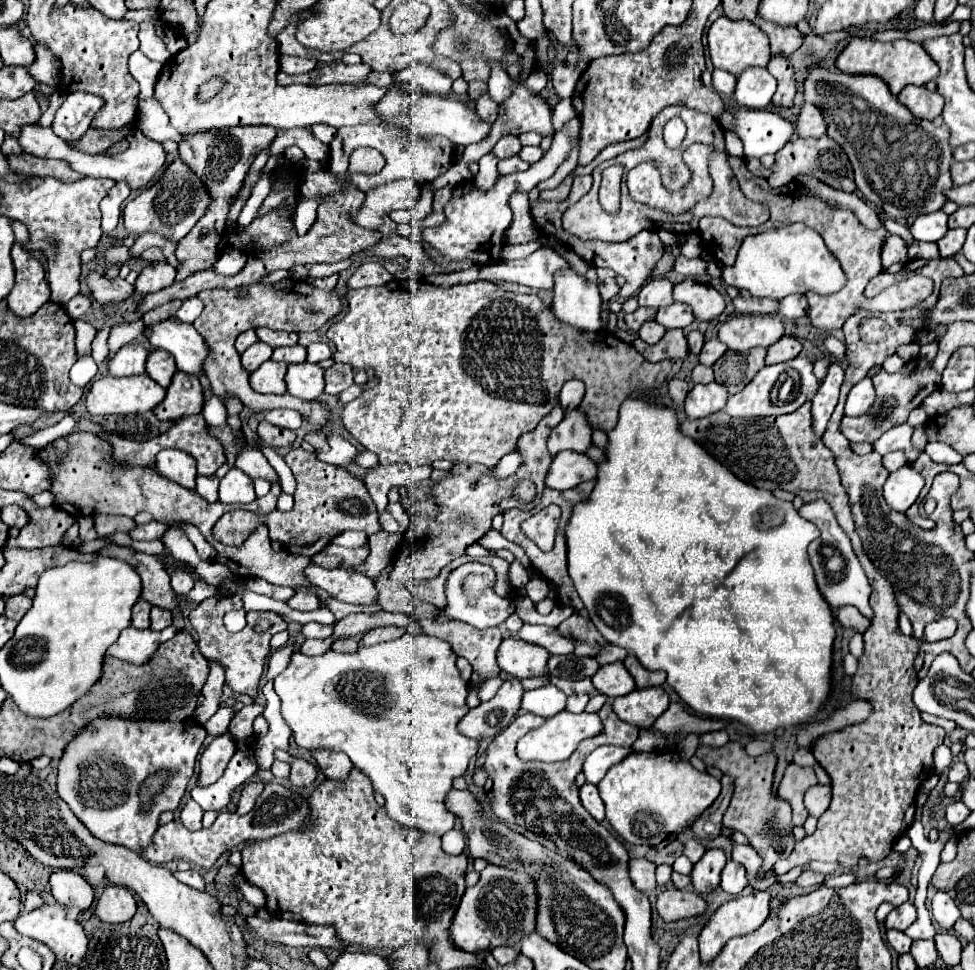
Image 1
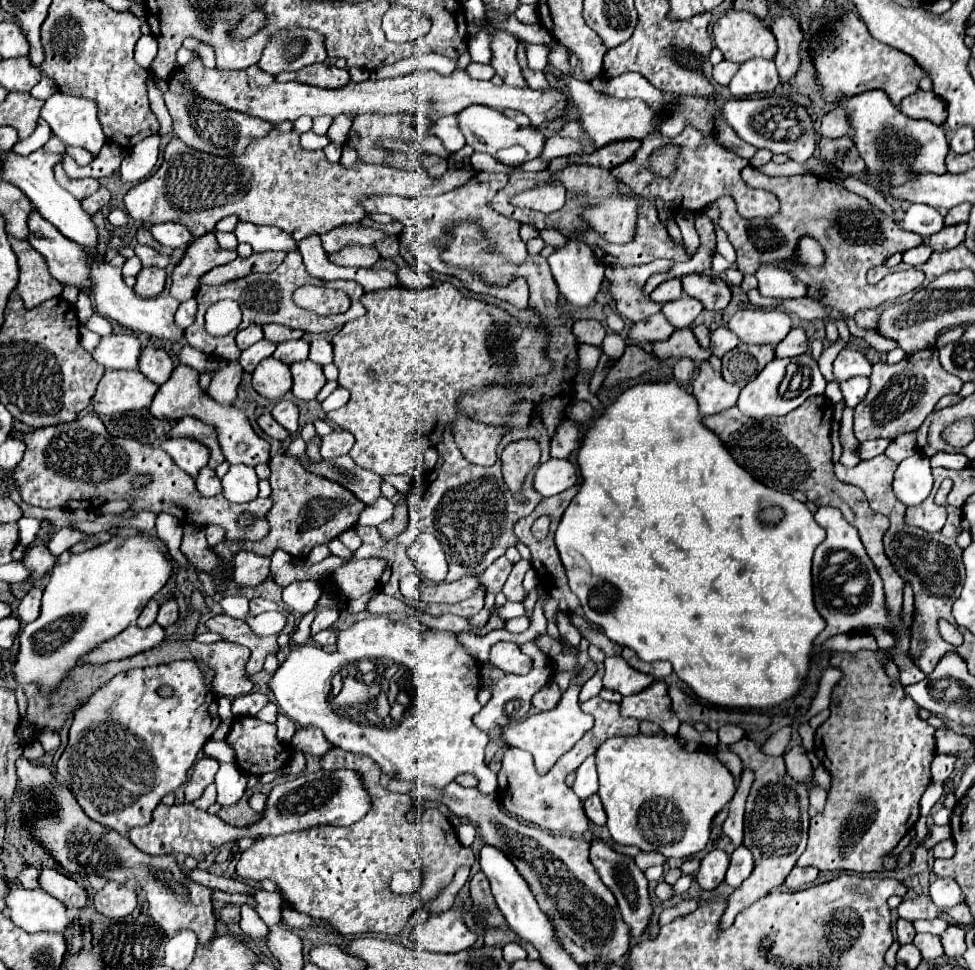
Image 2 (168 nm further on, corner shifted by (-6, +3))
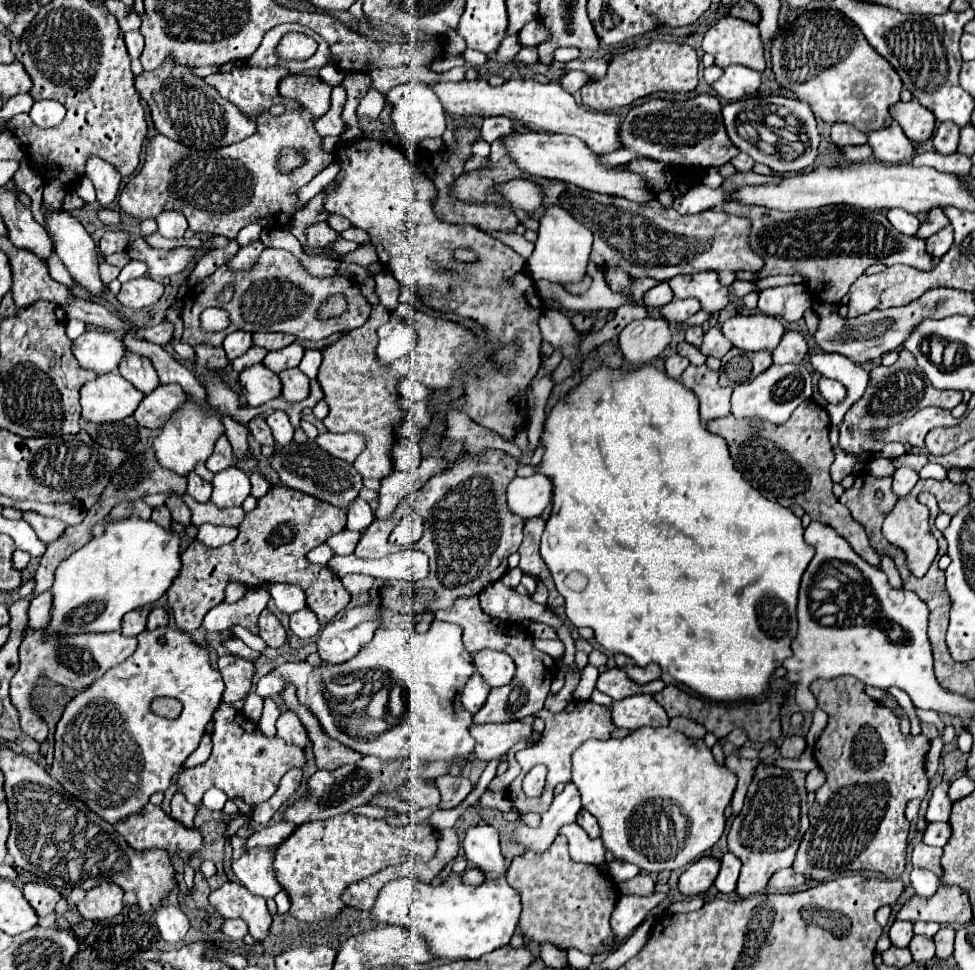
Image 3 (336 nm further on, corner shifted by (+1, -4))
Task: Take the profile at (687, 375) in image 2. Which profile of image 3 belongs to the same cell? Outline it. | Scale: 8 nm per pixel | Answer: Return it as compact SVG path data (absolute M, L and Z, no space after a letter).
M671 354L671 356L665 360L665 372L667 372L671 378L681 378L681 374L685 372L687 366L689 366L689 360L685 360L685 358L679 356L679 354Z

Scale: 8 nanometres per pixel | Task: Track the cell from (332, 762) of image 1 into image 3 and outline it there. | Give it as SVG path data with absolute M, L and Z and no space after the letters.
M291 710L283 712L275 726L277 726L277 736L283 738L287 744L295 744L301 748L305 748L309 744L309 736L305 732L305 726L301 724L301 720L297 718L295 712L291 712Z

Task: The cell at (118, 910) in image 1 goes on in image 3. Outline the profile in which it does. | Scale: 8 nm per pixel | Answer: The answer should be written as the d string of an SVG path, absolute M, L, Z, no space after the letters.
M101 882L87 890L85 898L77 904L79 914L89 920L107 920L123 910L123 890L113 882Z

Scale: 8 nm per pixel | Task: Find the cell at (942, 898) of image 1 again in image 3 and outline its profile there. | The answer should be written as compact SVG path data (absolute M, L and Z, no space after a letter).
M913 868L911 872L911 886L915 888L915 892L919 896L933 896L937 892L937 876L931 870L923 870L923 868Z

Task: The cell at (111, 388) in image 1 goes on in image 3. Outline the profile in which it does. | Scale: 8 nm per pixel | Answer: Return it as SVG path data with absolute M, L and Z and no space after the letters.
M103 374L81 388L81 416L95 424L119 422L131 416L141 400L143 392L121 374Z

